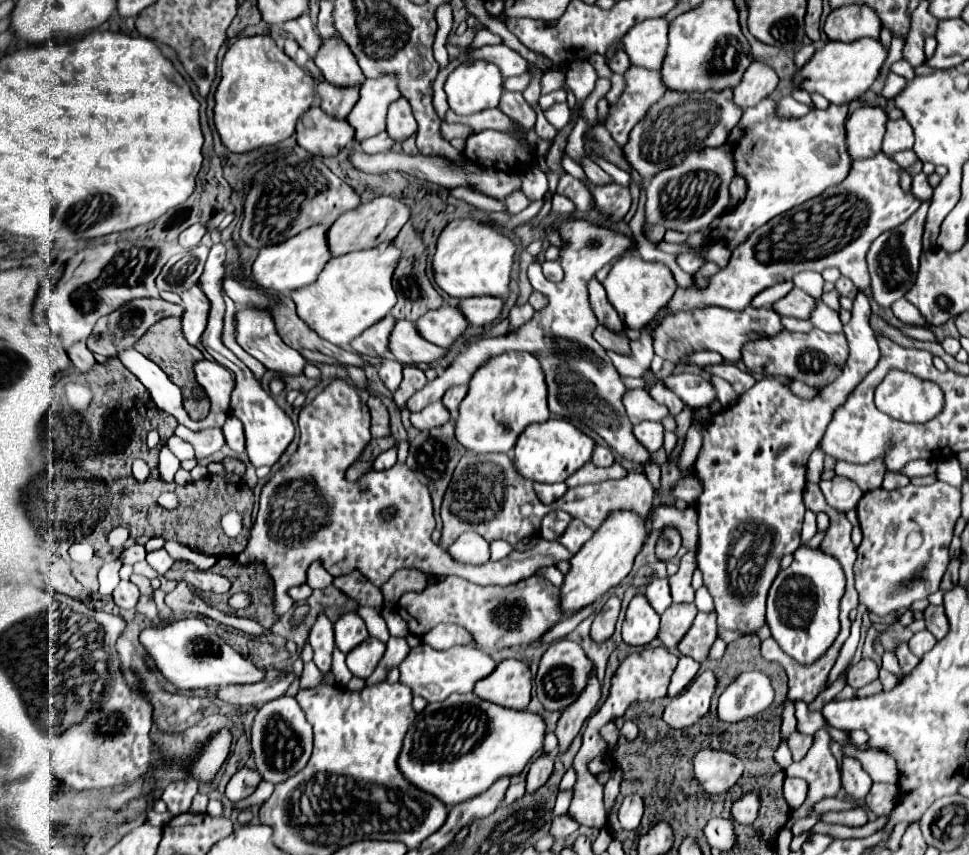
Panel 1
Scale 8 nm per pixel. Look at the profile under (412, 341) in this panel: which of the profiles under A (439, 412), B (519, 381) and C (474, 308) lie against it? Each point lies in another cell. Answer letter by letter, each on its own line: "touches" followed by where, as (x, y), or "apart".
A: apart
B: apart
C: apart

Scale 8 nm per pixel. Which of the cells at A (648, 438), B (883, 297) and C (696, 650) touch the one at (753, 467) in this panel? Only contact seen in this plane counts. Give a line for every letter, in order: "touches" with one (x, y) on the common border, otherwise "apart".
A: apart
B: touches (869, 299)
C: touches (716, 620)

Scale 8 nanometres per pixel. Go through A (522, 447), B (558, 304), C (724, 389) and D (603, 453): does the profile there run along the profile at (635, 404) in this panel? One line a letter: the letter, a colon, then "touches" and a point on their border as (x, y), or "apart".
A: apart
B: touches (625, 409)
C: apart
D: apart

